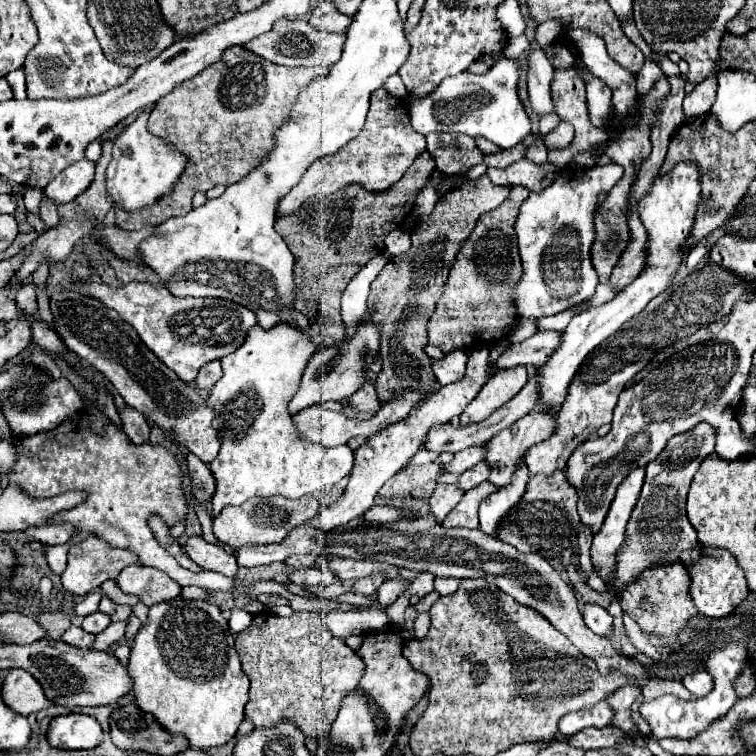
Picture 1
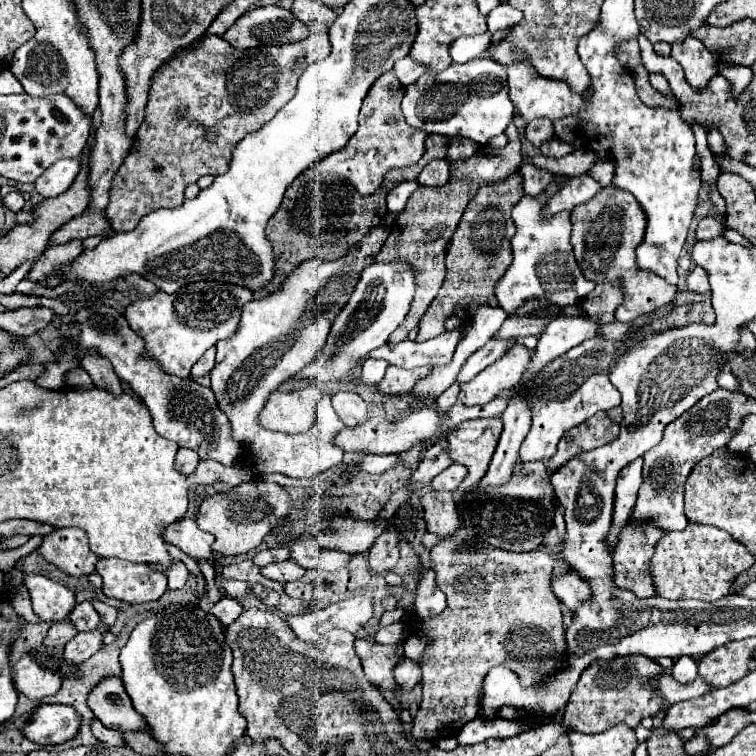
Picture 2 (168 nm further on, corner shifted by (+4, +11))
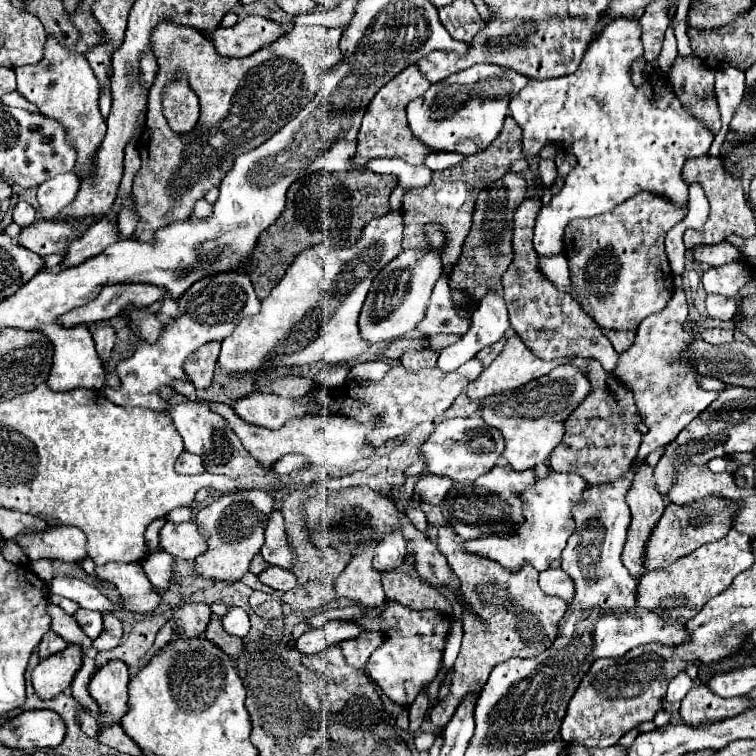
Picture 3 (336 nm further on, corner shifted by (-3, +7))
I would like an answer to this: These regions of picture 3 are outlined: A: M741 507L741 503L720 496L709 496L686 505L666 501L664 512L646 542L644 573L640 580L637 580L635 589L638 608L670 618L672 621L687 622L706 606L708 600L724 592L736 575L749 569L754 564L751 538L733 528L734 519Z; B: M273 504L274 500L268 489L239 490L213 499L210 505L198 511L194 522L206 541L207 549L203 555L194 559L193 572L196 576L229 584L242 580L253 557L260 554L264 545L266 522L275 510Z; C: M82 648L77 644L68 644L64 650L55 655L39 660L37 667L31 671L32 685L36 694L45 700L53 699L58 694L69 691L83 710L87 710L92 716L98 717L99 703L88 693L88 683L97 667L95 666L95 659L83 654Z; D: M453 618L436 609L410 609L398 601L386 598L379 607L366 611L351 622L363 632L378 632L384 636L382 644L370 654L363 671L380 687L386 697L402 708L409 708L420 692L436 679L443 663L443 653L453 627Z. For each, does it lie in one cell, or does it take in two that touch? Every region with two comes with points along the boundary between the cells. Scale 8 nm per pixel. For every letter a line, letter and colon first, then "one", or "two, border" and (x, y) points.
A: two, border (732, 527), (721, 538), (702, 544), (661, 569), (649, 570), (644, 573)
B: one
C: two, border (83, 654), (80, 668), (71, 680), (69, 691)
D: one

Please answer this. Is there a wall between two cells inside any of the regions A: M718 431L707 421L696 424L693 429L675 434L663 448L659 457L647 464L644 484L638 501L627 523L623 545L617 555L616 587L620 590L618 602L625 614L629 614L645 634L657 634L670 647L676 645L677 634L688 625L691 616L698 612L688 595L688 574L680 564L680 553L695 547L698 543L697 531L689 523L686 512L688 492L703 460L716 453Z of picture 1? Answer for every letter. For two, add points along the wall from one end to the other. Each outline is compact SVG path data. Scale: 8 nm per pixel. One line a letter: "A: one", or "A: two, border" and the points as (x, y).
A: two, border (678, 561), (656, 563), (644, 568), (627, 581), (620, 591)

